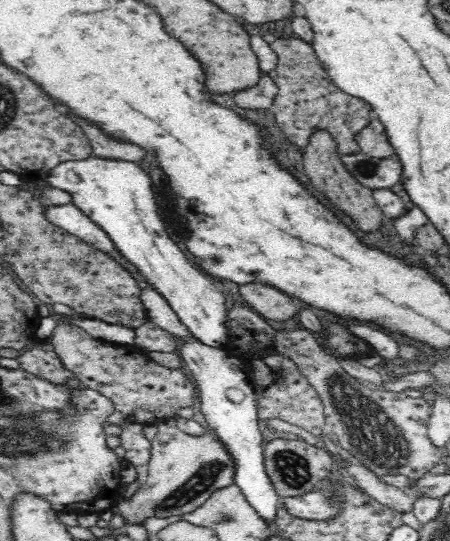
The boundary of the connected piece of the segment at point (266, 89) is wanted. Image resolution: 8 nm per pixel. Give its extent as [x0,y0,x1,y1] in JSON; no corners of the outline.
[233,76,279,112]

